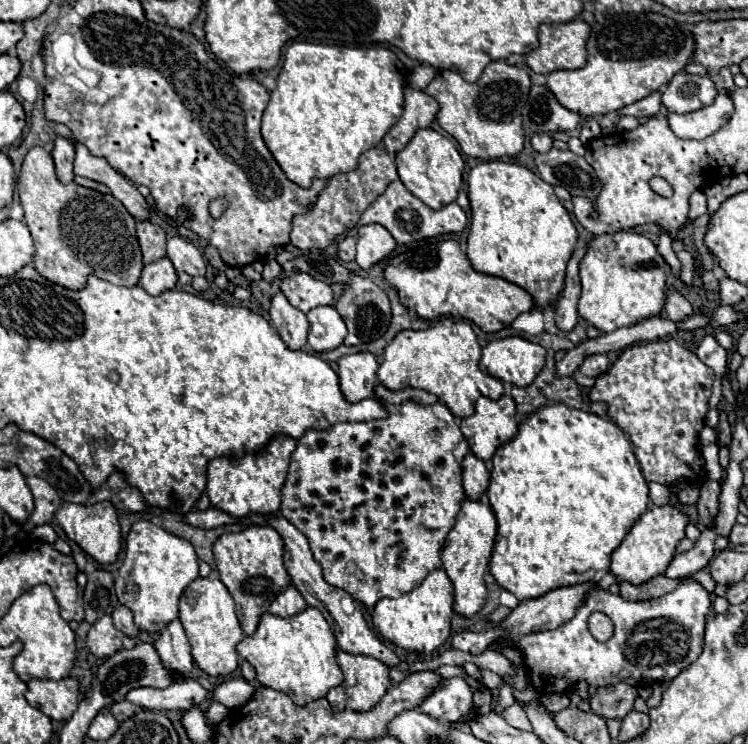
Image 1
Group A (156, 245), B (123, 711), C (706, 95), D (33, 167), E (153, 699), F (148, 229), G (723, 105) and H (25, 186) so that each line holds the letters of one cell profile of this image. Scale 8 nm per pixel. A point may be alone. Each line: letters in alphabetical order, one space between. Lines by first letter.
A F
B
C
D H
E
G

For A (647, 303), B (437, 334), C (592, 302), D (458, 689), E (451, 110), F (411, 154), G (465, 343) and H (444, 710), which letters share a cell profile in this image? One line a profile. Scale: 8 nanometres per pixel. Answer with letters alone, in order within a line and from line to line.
A C
B G
D H
E
F

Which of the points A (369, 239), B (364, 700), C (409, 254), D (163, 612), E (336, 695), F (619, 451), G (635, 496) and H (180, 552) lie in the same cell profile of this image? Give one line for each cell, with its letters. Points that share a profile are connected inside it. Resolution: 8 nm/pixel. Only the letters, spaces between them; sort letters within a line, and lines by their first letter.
A
B
C
D H
E
F G

